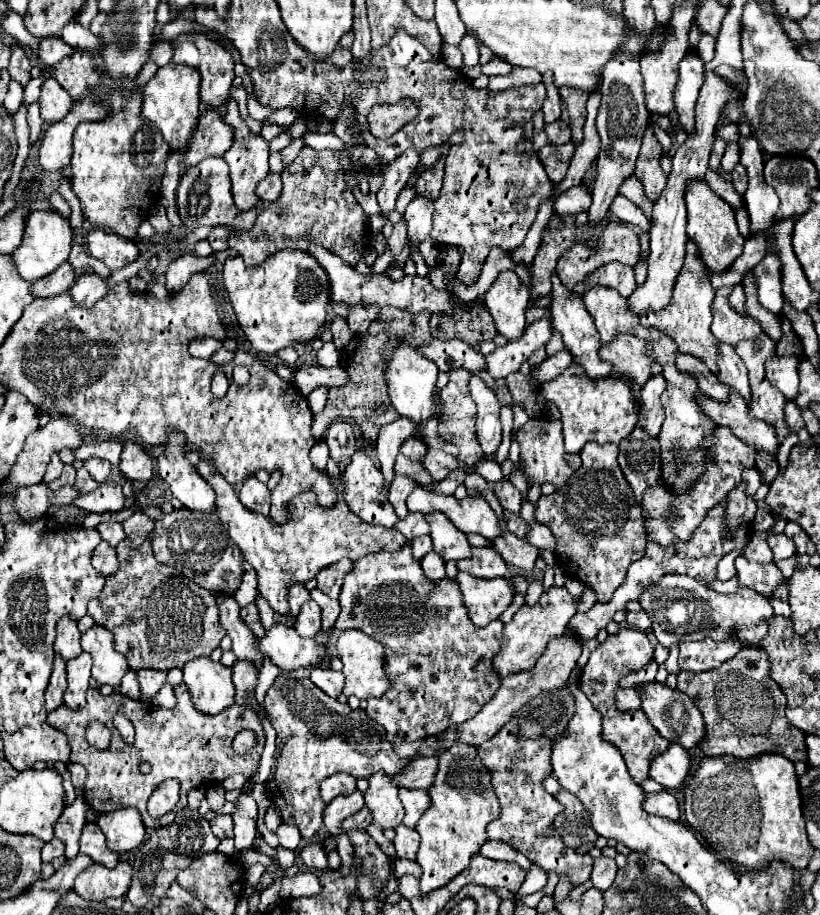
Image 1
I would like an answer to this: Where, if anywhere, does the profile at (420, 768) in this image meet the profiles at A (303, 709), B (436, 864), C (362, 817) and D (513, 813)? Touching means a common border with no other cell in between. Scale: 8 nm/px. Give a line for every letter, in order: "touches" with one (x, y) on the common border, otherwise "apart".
A: touches (402, 768)
B: touches (435, 773)
C: apart
D: apart

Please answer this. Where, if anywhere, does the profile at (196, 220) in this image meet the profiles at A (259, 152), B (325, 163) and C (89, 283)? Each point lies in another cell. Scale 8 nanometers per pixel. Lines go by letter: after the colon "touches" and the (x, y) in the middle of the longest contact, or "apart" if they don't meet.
A: touches (231, 188)
B: touches (252, 226)
C: apart

